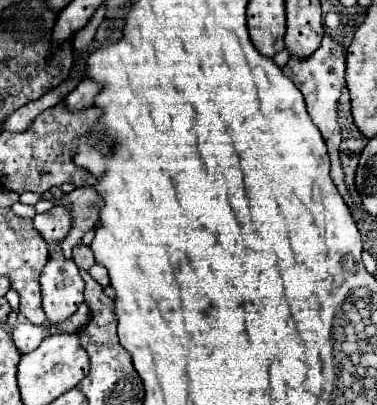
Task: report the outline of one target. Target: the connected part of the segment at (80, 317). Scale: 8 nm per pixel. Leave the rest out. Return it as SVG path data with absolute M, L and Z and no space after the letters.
M83 302L67 322L59 324L59 328L65 332L79 332L83 326L87 326L87 322L89 322L89 306Z

